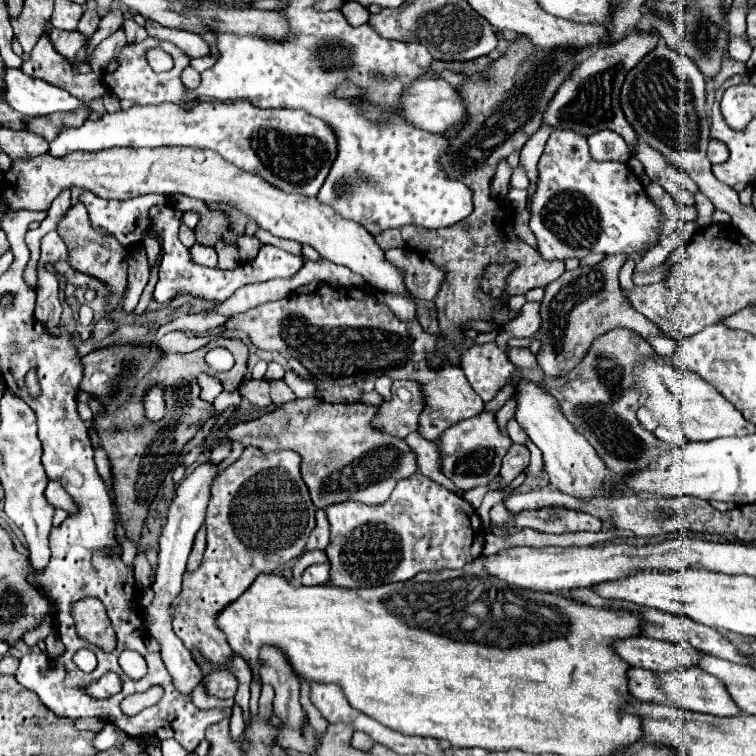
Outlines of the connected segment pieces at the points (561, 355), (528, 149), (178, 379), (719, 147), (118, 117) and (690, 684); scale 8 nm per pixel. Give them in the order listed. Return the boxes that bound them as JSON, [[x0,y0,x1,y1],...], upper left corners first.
[[536,253,664,377],[520,125,552,197],[82,337,248,543],[708,139,728,163],[50,101,336,197],[656,667,740,717]]

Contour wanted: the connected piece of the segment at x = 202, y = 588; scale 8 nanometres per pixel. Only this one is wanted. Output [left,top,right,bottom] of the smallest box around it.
[172,447,316,699]

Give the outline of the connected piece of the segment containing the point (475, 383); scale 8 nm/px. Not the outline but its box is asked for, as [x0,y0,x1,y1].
[460,343,514,403]

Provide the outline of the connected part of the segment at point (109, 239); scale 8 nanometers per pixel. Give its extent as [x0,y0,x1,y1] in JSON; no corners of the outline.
[58,203,128,307]

